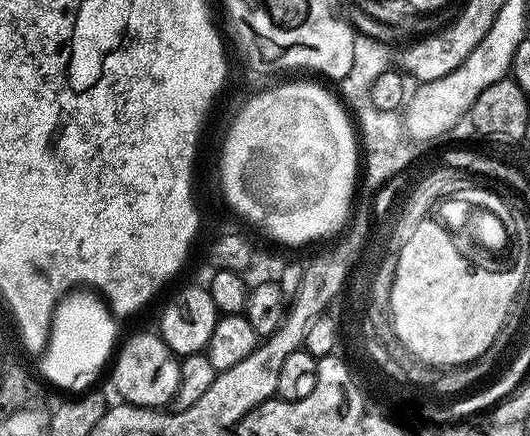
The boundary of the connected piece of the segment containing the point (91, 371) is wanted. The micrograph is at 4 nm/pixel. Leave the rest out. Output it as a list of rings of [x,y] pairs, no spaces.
[[[75,289],[64,295],[51,317],[51,336],[38,360],[40,373],[53,386],[71,391],[67,393],[83,393],[91,389],[99,374],[102,371],[104,374],[105,368],[112,362],[117,347],[115,322],[116,316],[98,294],[87,289]]]

